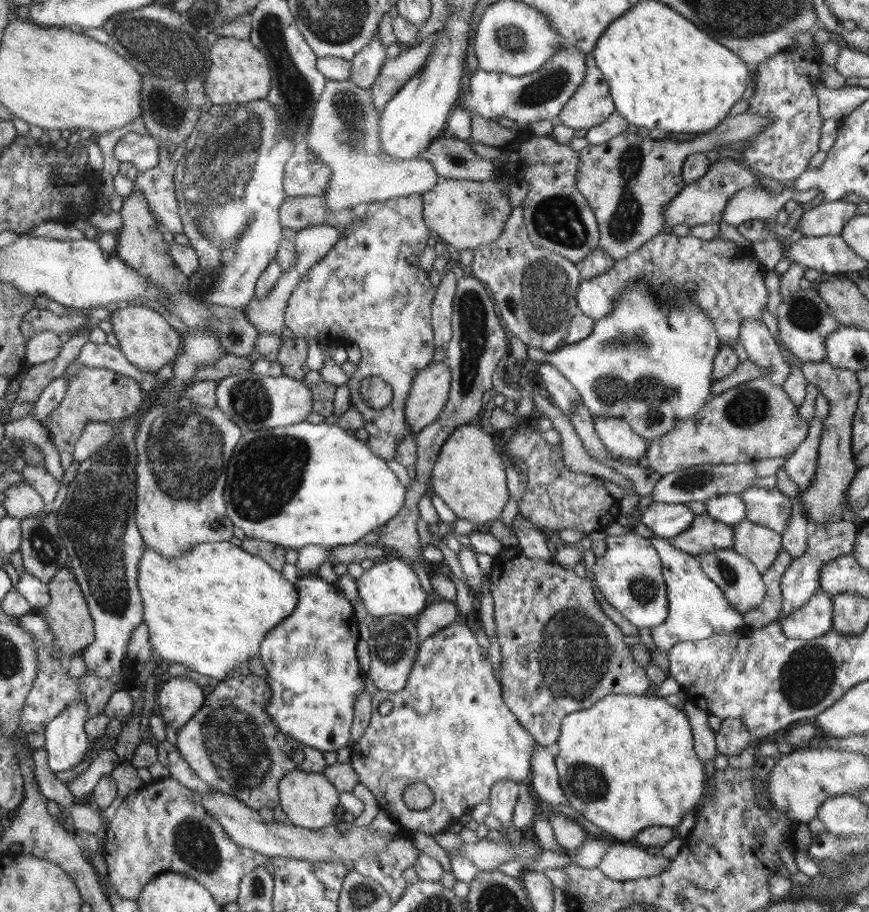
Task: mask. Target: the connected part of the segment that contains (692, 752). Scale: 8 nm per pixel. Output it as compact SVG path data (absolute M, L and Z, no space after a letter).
M624 694L604 696L594 706L564 716L556 748L558 748L558 754L555 756L554 763L556 763L556 770L560 776L560 786L562 786L562 791L568 799L569 806L580 812L595 827L602 828L605 837L611 838L613 842L632 843L636 834L648 826L667 826L667 828L672 829L675 826L678 827L683 817L693 811L696 804L702 802L706 795L708 785L704 773L704 763L696 755L696 749L694 749L694 733L692 733L692 727L690 727L690 719L682 710L682 706L672 706L668 704L664 697Z

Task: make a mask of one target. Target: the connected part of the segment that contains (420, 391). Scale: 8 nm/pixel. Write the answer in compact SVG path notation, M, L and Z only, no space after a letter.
M444 361L432 362L416 376L404 408L406 423L414 435L440 416L450 396L451 381L451 369Z

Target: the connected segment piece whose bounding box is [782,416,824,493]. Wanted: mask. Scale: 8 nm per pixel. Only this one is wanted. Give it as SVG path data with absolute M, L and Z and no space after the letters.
M815 417L810 421L809 436L804 443L792 453L782 465L784 472L798 485L801 493L810 487L810 481L814 479L818 458L818 444L823 432L824 418Z

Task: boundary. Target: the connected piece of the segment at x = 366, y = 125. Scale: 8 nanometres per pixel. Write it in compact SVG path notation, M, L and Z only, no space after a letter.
M350 80L326 81L323 94L314 108L314 116L310 118L305 146L332 168L330 186L322 192L326 205L332 211L399 196L421 195L444 180L436 175L434 165L422 157L406 160L382 154L378 125L380 114L373 108L369 90Z

